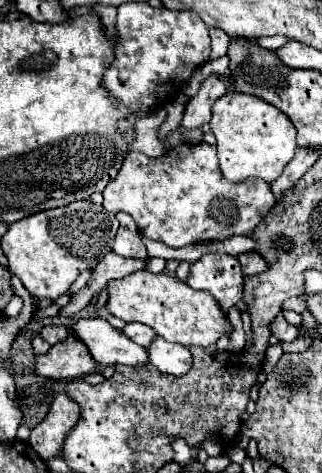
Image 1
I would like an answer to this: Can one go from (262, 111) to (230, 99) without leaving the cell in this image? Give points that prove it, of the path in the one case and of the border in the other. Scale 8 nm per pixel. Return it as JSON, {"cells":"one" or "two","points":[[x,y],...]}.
{"cells":"one","points":[[247,100]]}

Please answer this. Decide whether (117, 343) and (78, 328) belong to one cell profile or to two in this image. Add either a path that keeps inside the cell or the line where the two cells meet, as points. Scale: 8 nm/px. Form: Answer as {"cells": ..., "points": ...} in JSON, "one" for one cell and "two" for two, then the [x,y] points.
{"cells":"one","points":[[98,336]]}

